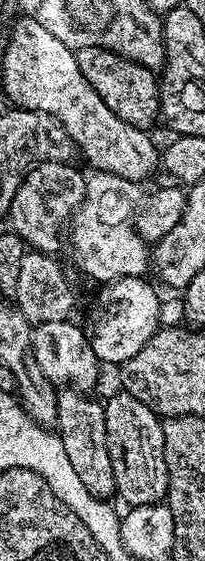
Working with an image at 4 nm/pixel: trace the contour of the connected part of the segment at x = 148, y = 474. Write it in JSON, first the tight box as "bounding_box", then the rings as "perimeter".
{"bounding_box":[105,392,167,507],"perimeter":[[[118,392],[106,399],[105,440],[109,444],[109,460],[113,464],[113,480],[118,497],[127,501],[128,507],[162,503],[167,497],[167,465],[165,440],[160,415],[153,413],[137,396]]]}

